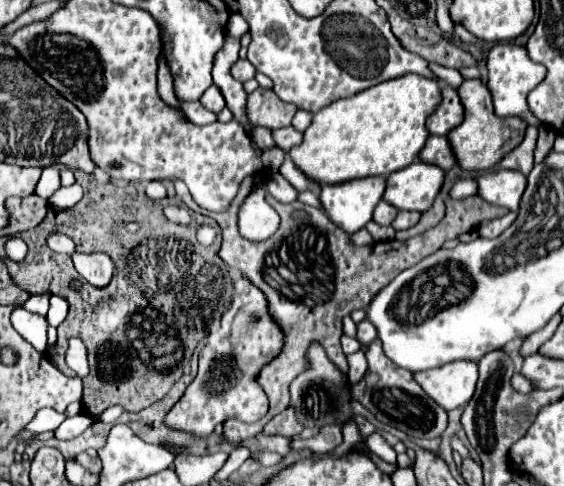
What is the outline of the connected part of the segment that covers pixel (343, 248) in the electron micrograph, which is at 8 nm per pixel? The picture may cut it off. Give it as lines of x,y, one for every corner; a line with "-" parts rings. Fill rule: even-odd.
264,173
248,175
248,179
244,179
244,183
236,195
236,201
232,203
232,207
226,213
212,213
212,211
204,211
202,207
198,207
198,203
190,197
188,187
180,179
174,181
176,195
192,211
208,215
220,225
222,237
224,237
220,257
230,267
236,267
256,287
260,287
264,291
264,295
268,297
268,303
270,303
272,317
286,333
286,345
284,345
282,353
270,365
266,365
258,377
258,383
264,387
264,391
270,399
270,411
264,419
260,419
252,425
242,425
242,421
226,421
224,437
234,443
242,443
248,437
254,437
256,433
260,433
264,429
264,425
274,415
278,415
280,411
284,411
290,405
288,387
290,387
292,379
296,379
296,375
300,375
300,371
308,369
308,347
312,343
320,343
324,347
328,359
332,359
332,363
336,363
336,367
340,367
340,371
344,371
344,375
346,375
348,361
340,347
342,319
356,309
364,309
376,297
376,293
380,289
384,289
400,271
416,265
420,259
438,251
444,241
456,239
460,233
468,233
468,231
476,229
484,219
496,219
496,217
502,217
508,213
508,209
490,205
484,199
480,199
478,195
468,197
464,201
446,199
446,217
436,227
428,229
426,233
416,235
406,241
382,241
382,243
374,243
374,245
354,245
350,235
346,231
340,231
340,227
336,227
328,219
328,215
324,215
322,209
308,207
300,201
296,201
292,205
282,205
280,201
276,201
274,207
276,207
276,213
280,215
280,227
270,239
258,243
258,241
244,239
240,235
238,211
246,199
246,195
250,195
252,189
262,183
264,183
-
294,211
308,213
308,219
298,221
294,217

